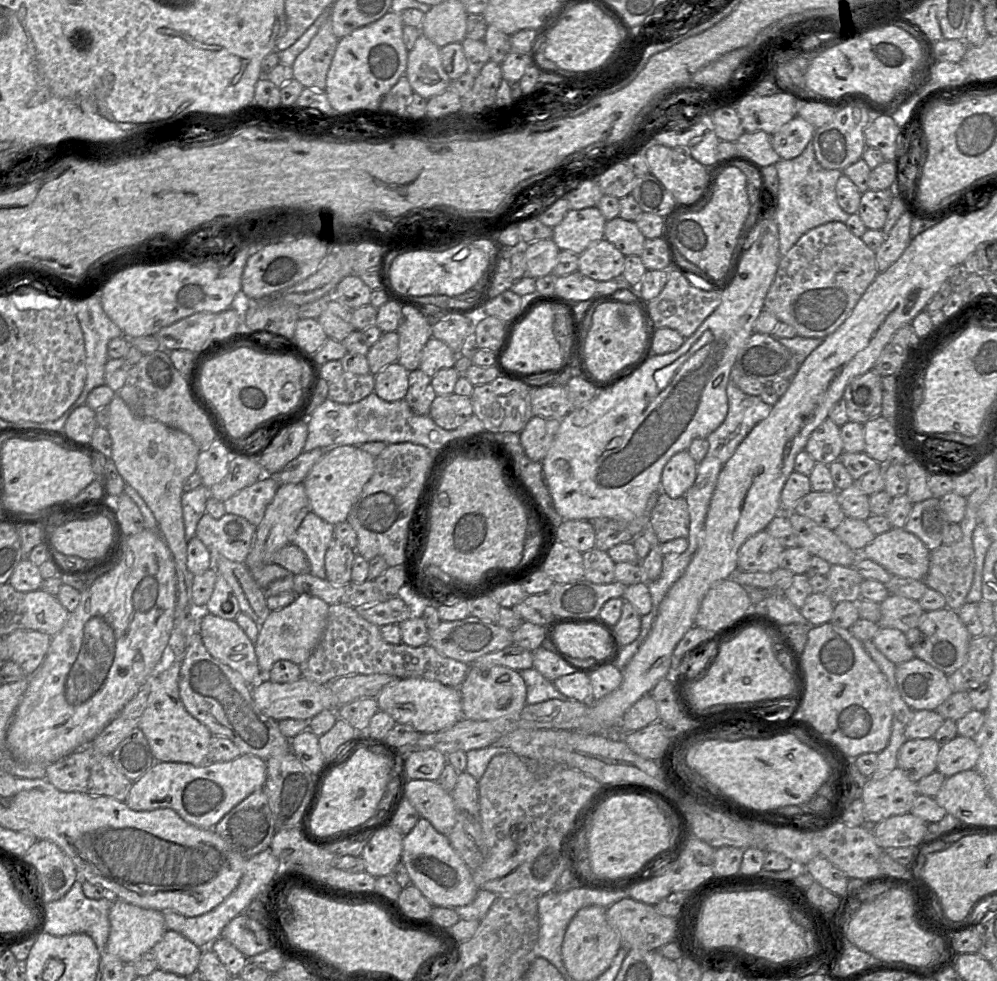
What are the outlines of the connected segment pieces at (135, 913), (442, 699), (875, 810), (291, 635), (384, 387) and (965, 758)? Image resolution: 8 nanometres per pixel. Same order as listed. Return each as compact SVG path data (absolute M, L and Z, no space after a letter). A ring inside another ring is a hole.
M114 899L109 911L109 921L110 933L105 950L124 964L133 963L139 956L151 951L167 931L162 911L142 908L121 899Z
M395 679L382 688L376 702L379 710L389 714L396 723L410 725L420 734L448 729L463 718L462 698L458 687L449 687L435 680Z
M899 767L879 780L867 779L861 795L865 822L878 823L890 816L910 812L917 795L917 782L912 781Z
M297 594L288 606L269 611L259 625L259 634L254 643L261 678L278 660L288 660L297 665L306 661L318 645L326 627L329 605L322 599L308 594Z
M391 363L375 375L374 392L386 402L402 400L408 390L408 375L402 365Z
M957 735L942 744L937 758L937 770L946 777L968 769L975 769L979 748L973 738Z

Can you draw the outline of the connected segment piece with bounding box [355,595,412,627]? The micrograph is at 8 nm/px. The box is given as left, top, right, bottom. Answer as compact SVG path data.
M398 595L386 601L355 609L361 617L378 627L387 624L399 624L412 617L412 610Z

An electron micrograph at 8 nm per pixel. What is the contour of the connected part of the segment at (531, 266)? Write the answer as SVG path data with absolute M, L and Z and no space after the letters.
M551 238L536 240L515 249L522 250L526 260L526 276L532 278L552 273L560 252Z

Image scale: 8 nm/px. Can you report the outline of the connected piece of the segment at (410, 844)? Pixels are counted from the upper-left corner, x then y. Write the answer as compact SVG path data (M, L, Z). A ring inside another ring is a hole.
M420 818L413 829L403 837L401 862L410 882L433 906L455 908L470 904L476 897L478 887L470 870L452 848L448 837L439 833L425 818Z

